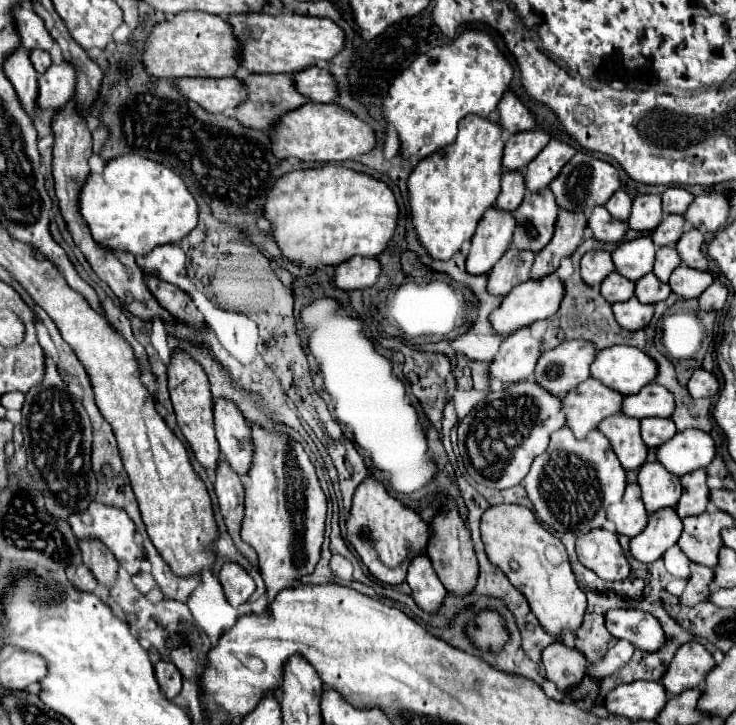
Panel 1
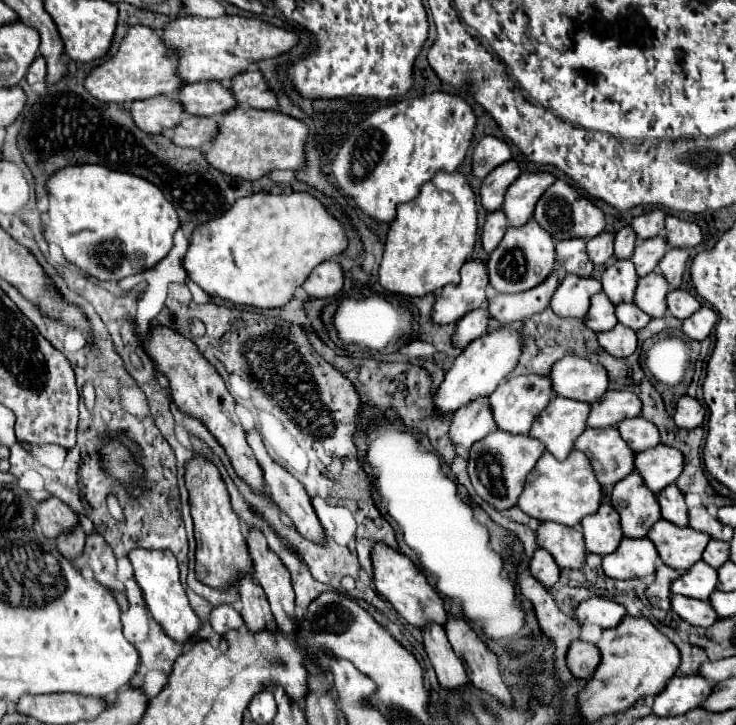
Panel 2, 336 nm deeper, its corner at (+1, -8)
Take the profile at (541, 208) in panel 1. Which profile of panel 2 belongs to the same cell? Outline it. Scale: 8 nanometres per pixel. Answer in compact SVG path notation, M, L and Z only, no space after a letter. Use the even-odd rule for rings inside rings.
M529 219L521 227L509 227L499 247L489 255L487 269L489 281L499 293L527 291L545 281L555 269L555 241L545 229L541 229L541 225L537 225L535 219Z

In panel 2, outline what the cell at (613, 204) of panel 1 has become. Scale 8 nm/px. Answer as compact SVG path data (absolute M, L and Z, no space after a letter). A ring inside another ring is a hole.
M599 233L597 237L587 241L587 253L595 265L605 265L613 257L613 233Z

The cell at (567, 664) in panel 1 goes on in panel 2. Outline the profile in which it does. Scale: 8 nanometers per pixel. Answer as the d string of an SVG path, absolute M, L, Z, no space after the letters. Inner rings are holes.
M575 639L569 645L565 661L567 661L567 667L569 667L573 677L589 679L593 675L593 671L597 669L599 661L601 661L601 653L599 653L599 649L593 643Z

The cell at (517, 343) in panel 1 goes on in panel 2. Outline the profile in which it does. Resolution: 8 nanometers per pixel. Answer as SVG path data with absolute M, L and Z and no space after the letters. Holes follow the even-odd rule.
M475 399L453 413L449 435L455 445L463 445L465 449L469 449L473 441L479 441L481 437L485 437L485 433L493 429L497 429L497 425L493 423L489 401Z

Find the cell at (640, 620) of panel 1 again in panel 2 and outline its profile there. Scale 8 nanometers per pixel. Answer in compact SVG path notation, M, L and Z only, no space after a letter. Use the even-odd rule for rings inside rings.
M593 597L577 607L575 617L579 623L595 623L601 629L613 629L627 617L627 611L615 601Z

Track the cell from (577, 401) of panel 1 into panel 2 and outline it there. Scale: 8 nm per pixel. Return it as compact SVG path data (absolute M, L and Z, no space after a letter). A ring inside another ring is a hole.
M553 397L547 409L533 423L529 435L543 441L547 451L551 451L561 461L573 451L575 439L587 429L589 413L589 403Z

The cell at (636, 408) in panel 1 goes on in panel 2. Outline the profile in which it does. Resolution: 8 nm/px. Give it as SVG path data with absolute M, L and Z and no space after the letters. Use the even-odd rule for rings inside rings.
M607 391L601 399L591 403L589 427L613 427L627 417L641 415L641 399L631 391Z

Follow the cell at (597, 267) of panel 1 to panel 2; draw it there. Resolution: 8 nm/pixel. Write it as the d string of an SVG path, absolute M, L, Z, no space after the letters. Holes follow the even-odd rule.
M567 273L551 299L551 309L561 317L581 319L589 311L591 297L599 291L601 291L601 281L593 277L579 277Z

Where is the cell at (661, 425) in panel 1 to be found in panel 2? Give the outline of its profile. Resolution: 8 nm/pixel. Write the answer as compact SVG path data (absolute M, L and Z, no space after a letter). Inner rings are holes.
M637 417L637 419L627 419L627 421L621 421L617 425L617 429L621 431L621 437L625 439L625 443L635 451L645 451L645 449L653 449L657 447L661 441L659 441L659 429L649 425L647 419L643 417Z

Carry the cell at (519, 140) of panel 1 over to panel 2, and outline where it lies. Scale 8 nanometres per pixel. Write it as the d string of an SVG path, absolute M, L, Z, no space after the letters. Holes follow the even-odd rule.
M515 159L499 165L497 169L493 169L485 179L483 179L483 185L481 185L481 205L487 209L487 211L497 211L501 209L503 205L503 197L509 189L509 185L521 175L521 169L517 165Z

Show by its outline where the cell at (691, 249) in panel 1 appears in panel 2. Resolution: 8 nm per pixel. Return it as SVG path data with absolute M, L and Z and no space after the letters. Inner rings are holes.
M669 247L665 257L659 261L659 271L663 273L663 277L669 281L669 285L673 289L681 287L687 259L689 259L687 249L673 249L673 247Z

